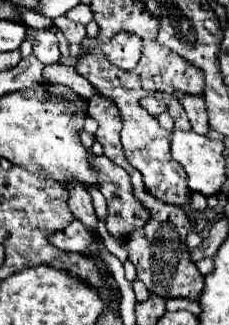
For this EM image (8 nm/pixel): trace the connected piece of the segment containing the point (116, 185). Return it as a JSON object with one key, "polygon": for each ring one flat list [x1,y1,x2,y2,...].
{"polygon":[[93,156,93,166,97,166,99,188,109,206,107,230,111,236,125,242,133,230,145,226,149,212,141,202,137,202,137,198,133,198,129,174,121,166,115,166,103,156]]}

